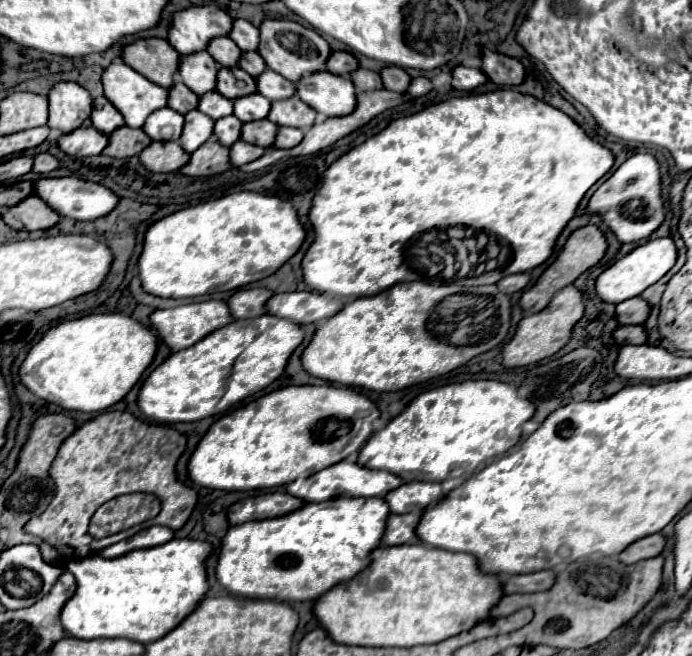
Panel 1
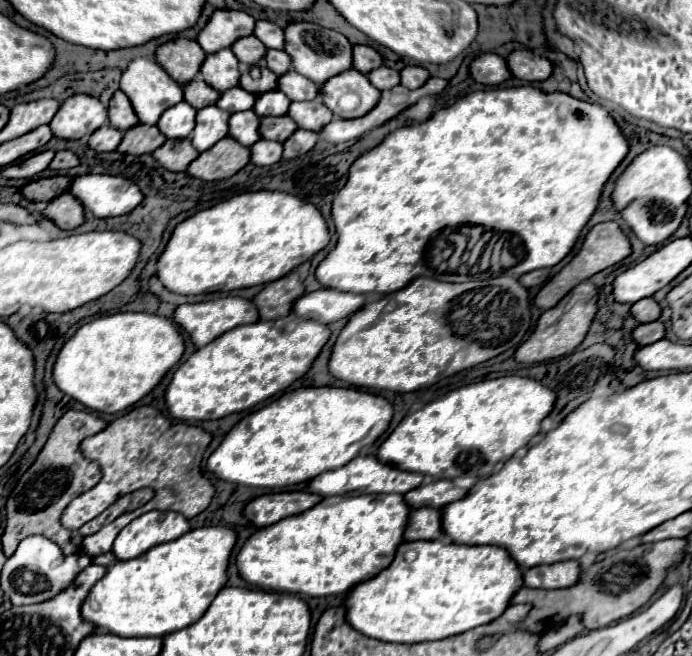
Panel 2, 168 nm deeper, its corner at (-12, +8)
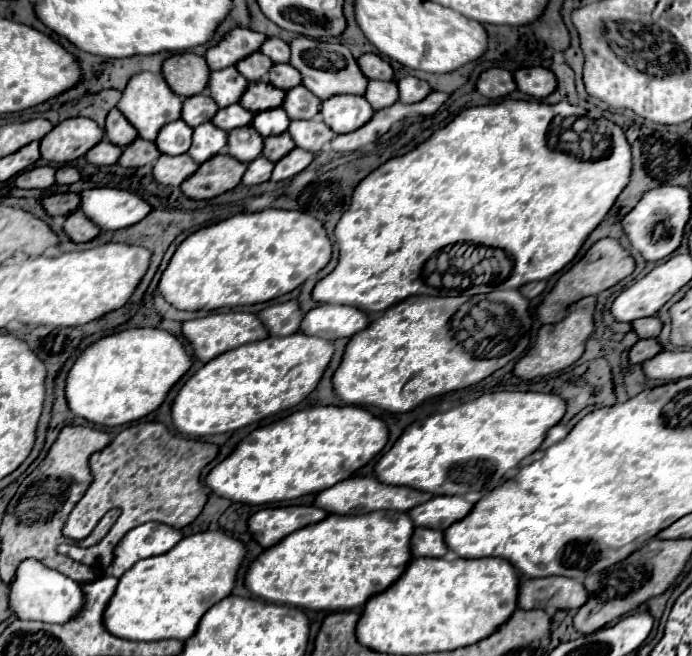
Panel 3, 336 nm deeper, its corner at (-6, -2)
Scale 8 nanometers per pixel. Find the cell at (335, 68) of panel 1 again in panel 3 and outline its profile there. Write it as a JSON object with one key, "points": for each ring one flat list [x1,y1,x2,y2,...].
{"points":[[364,54,358,60,358,64,360,64,360,70,364,72,364,76,370,80,394,80,392,66,376,54]]}

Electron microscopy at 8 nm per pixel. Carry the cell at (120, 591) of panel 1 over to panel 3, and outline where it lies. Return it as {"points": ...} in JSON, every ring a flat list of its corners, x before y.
{"points":[[198,532,182,538,170,552,140,560,126,570,104,612,104,626,124,640,188,640,202,616,230,596,246,546,224,532]]}

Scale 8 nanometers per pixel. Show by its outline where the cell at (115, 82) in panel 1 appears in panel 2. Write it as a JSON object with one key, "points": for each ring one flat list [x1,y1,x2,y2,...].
{"points":[[134,58,128,64,128,68,122,72,120,90,130,98,132,106,136,110,136,116,144,124,156,124,166,108,182,102,182,86,178,82,174,82,164,72,162,66,158,66,154,60,148,60,148,58]]}

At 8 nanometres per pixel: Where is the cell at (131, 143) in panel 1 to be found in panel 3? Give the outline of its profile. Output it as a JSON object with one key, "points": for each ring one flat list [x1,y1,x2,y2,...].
{"points":[[136,138,132,144,128,144,124,148,118,164,124,168,138,168,138,166,152,164,158,158,160,158,160,150,156,148,154,142,148,142,144,138]]}

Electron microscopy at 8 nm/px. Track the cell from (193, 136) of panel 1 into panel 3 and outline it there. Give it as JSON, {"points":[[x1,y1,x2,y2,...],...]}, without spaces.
{"points":[[206,122,194,130,194,138,192,138,192,146,190,146,188,154,198,164,204,164,210,156,220,154,224,150,226,142,228,142,228,134,220,128,216,128,212,122]]}

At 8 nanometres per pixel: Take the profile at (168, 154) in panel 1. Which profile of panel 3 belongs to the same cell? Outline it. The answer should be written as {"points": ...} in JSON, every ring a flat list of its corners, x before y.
{"points":[[162,154,154,164,154,178,164,186,180,186,198,170,198,164,188,156,166,156]]}

